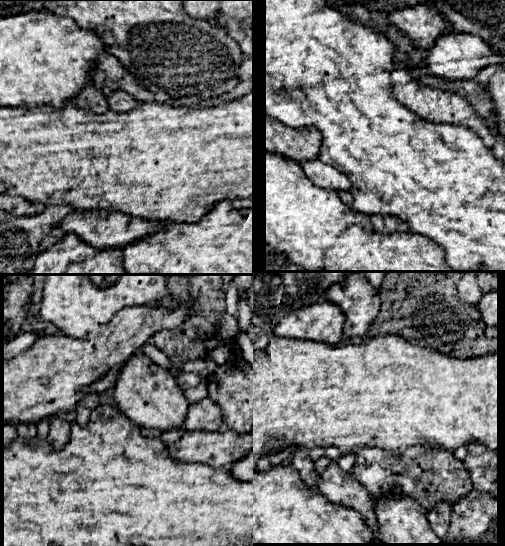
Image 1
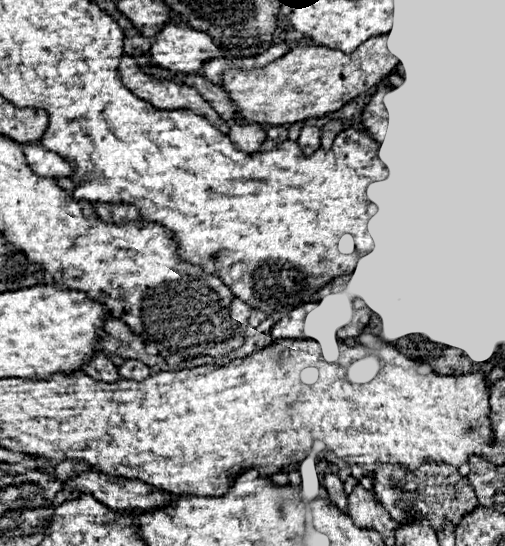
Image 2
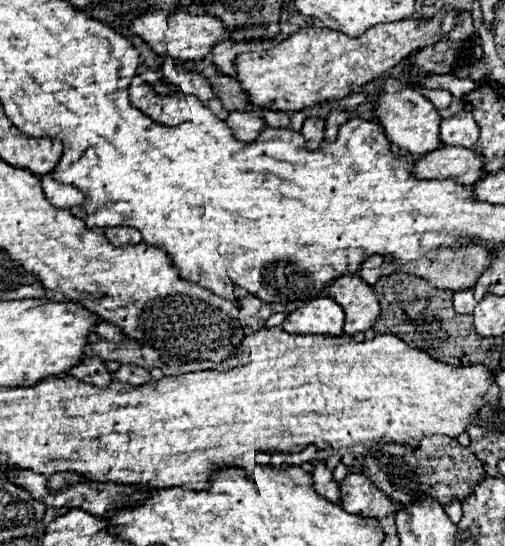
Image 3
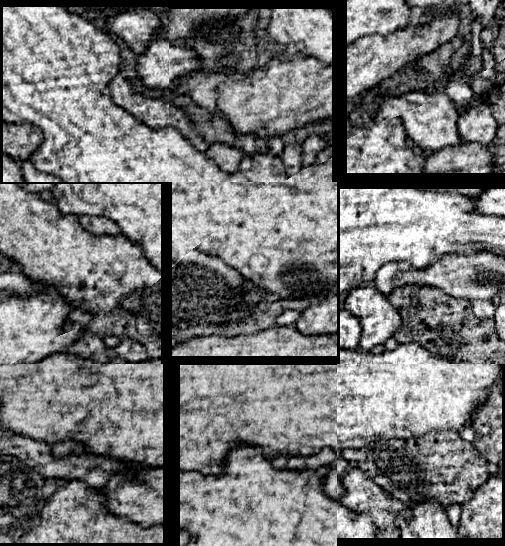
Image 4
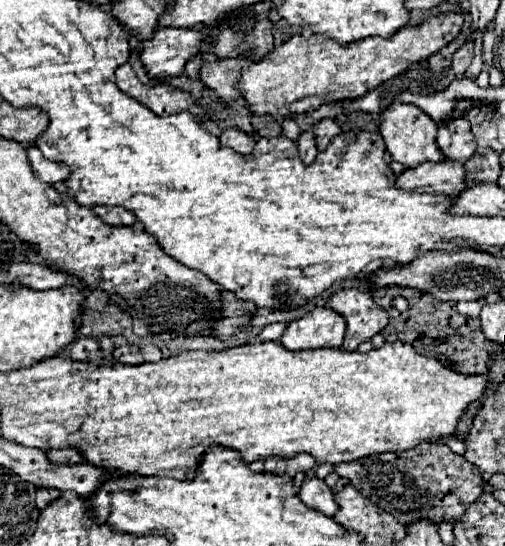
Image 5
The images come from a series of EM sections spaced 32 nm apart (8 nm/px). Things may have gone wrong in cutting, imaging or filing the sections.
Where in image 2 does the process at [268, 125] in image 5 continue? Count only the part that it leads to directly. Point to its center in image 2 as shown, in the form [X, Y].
[278, 134]

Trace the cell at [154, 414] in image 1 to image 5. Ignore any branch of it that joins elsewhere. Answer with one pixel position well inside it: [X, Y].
[410, 134]

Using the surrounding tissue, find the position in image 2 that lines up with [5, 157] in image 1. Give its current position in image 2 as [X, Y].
[17, 421]

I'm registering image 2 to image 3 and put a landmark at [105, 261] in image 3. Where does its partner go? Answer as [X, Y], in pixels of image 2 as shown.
[113, 246]

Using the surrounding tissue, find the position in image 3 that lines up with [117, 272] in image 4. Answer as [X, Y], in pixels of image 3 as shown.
[140, 282]

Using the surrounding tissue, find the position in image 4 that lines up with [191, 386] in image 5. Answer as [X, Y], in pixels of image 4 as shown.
[213, 380]

